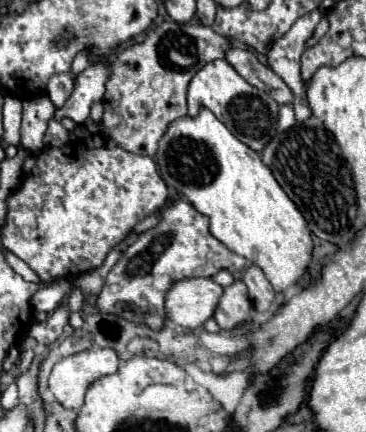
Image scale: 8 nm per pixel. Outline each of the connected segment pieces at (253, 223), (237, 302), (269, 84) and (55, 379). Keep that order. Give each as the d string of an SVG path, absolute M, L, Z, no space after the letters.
M202 108L196 118L184 116L176 120L176 124L172 124L172 128L168 128L164 138L160 140L156 162L164 182L174 186L190 200L190 204L198 212L210 218L212 236L232 252L244 256L250 264L258 266L276 292L284 292L288 286L298 284L300 278L308 272L312 264L314 242L304 216L280 188L270 168L260 160L260 154L240 142L212 112Z
M236 280L232 286L224 288L224 294L220 296L218 308L214 312L214 320L222 330L234 330L250 318L250 310L252 302L248 298L248 290L244 288L242 280Z
M232 48L226 52L226 60L236 68L236 72L240 72L240 76L244 76L244 80L260 88L262 92L268 92L278 104L294 102L292 90L284 84L280 76L276 76L268 66L264 66L254 52Z
M90 348L68 358L62 358L50 374L50 392L66 408L78 410L84 404L88 386L108 374L116 374L120 366L118 352L112 348Z

